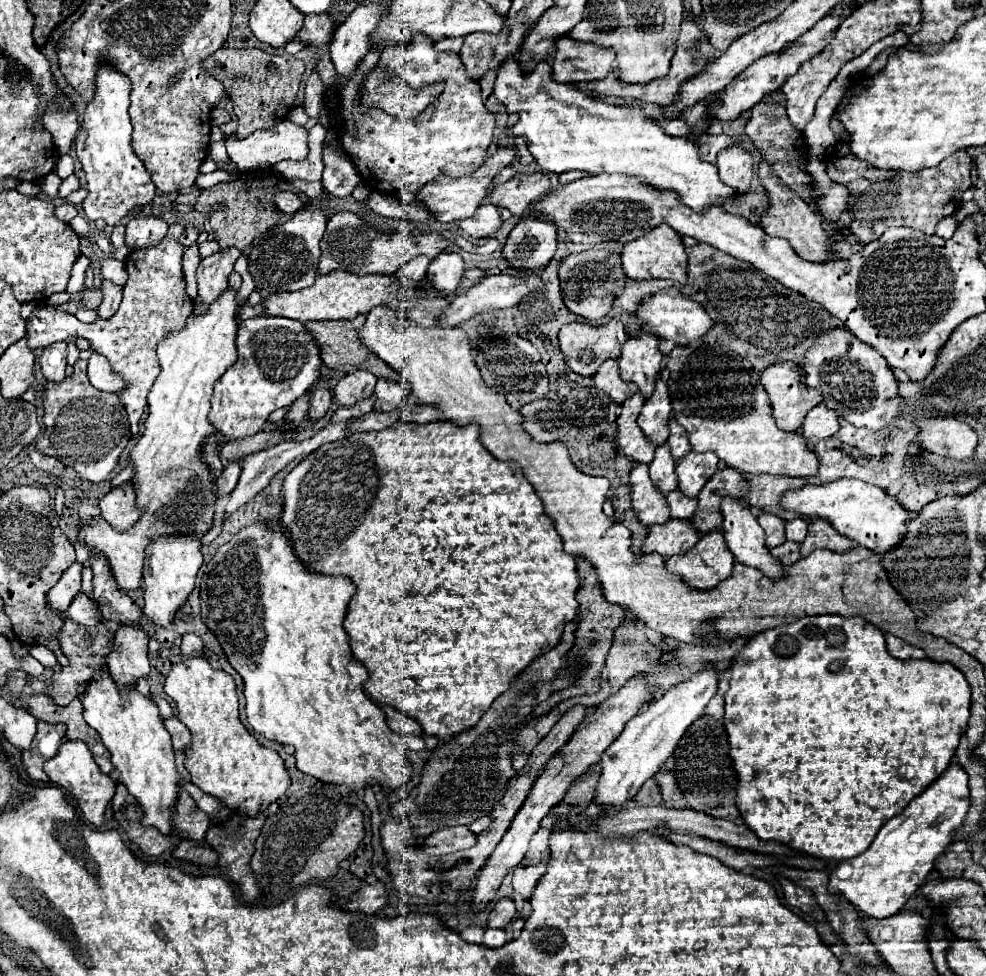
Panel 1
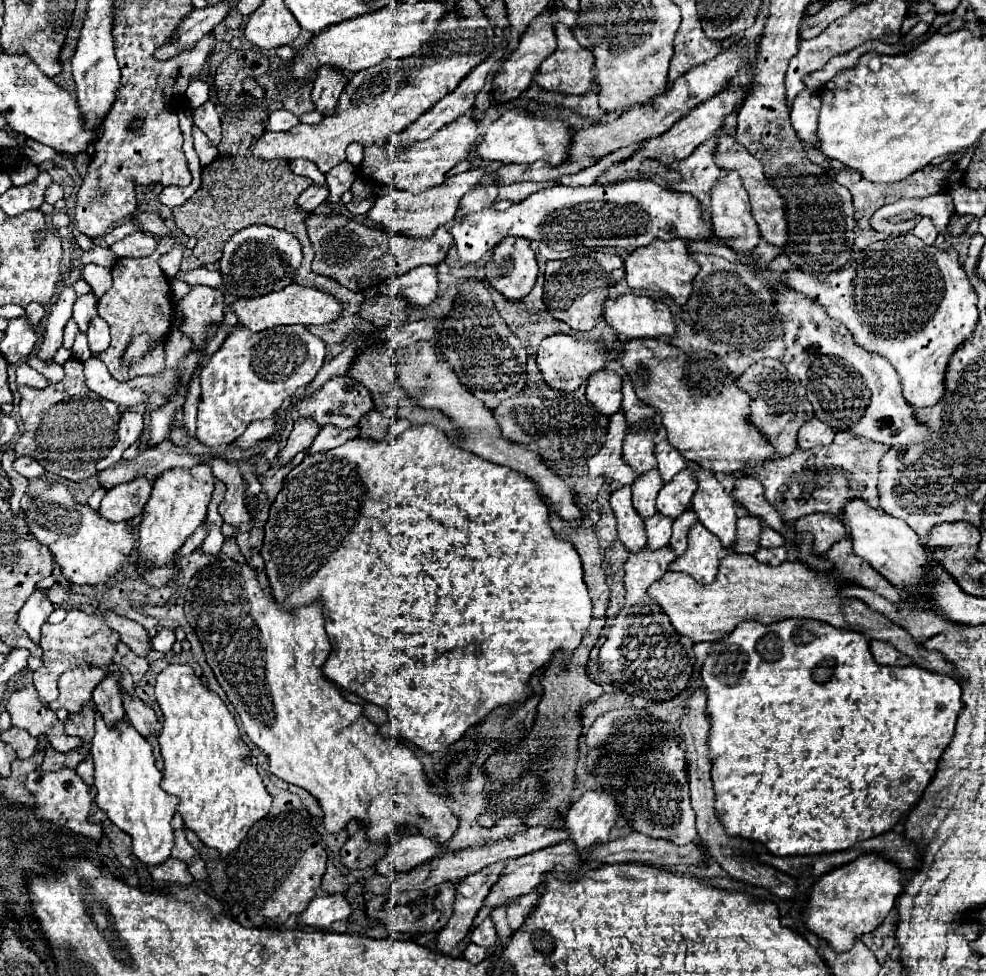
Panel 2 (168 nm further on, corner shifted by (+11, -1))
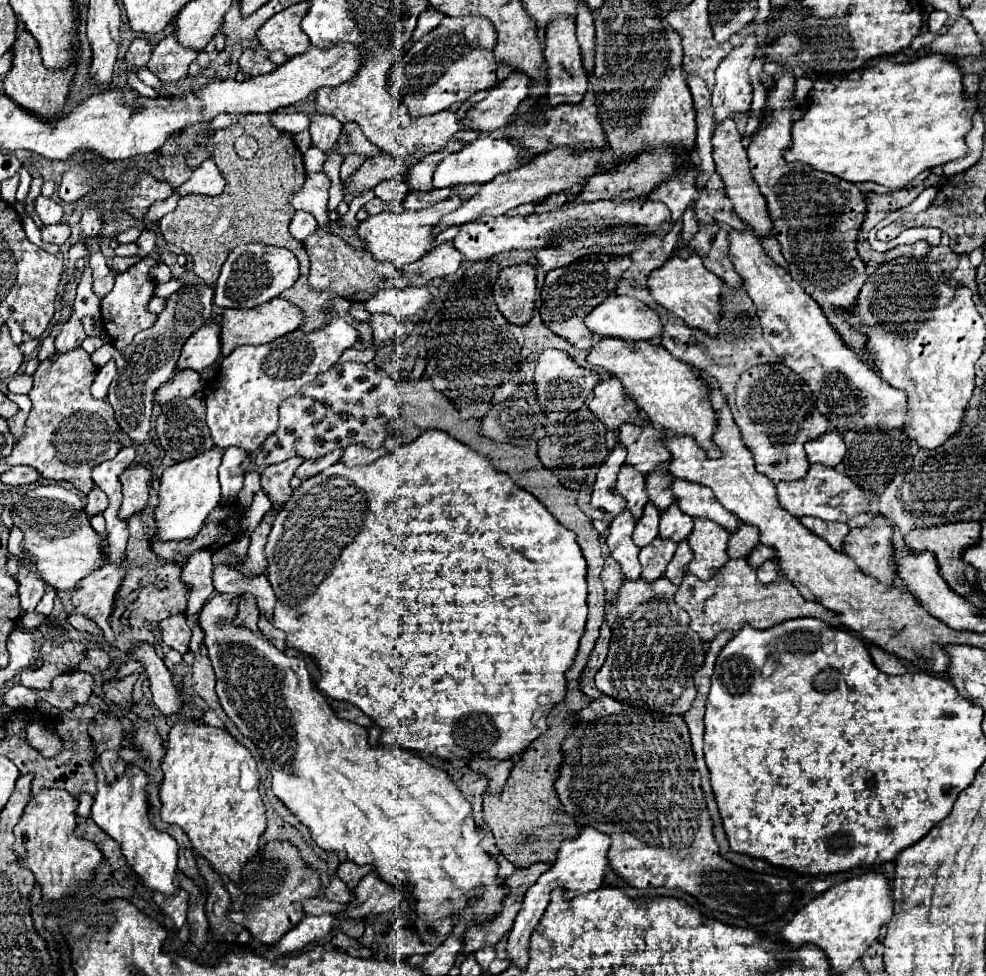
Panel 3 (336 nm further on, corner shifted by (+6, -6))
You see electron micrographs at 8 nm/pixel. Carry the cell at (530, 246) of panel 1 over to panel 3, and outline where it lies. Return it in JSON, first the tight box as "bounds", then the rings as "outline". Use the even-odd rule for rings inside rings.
{"bounds":[494,264,536,324],"outline":[[[516,264],[500,270],[494,284],[494,300],[512,324],[528,324],[536,302],[536,266]]]}

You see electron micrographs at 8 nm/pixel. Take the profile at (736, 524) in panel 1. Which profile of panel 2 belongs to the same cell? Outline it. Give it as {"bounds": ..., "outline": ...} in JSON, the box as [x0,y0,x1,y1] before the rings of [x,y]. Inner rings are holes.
{"bounds":[687,461,737,549],"outline":[[[687,461],[687,465],[693,469],[693,477],[697,481],[691,509],[697,513],[699,521],[719,537],[723,547],[731,549],[737,533],[737,511],[733,497],[723,491],[711,469],[703,469],[695,461]]]}

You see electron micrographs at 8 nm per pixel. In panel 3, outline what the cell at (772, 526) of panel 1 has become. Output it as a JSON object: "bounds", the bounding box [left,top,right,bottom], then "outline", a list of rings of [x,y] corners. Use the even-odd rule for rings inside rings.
{"bounds":[728,524,758,558],"outline":[[[740,524],[738,532],[730,534],[728,540],[728,556],[730,558],[746,558],[758,546],[758,528],[750,524]]]}

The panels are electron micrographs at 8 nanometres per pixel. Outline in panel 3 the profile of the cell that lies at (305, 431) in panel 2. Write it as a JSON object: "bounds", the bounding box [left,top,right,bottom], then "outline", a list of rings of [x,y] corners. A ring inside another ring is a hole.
{"bounds":[262,458,304,510],"outline":[[[288,458],[286,462],[266,466],[262,472],[262,490],[268,492],[270,500],[274,504],[280,504],[278,510],[284,506],[284,502],[290,498],[290,478],[294,476],[296,468],[304,462],[304,458]]]}

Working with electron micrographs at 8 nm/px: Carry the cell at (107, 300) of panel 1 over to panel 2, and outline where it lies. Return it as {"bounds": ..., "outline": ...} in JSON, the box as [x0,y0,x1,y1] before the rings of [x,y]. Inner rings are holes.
{"bounds":[87,319,109,353],"outline":[[[93,319],[89,323],[89,331],[87,331],[87,339],[89,339],[89,349],[91,353],[101,353],[105,349],[109,349],[109,325],[105,325],[103,319]]]}

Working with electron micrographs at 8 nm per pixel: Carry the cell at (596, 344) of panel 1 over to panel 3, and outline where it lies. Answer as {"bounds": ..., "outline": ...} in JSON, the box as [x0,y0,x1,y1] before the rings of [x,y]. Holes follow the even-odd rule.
{"bounds":[534,350,602,424],"outline":[[[544,350],[538,358],[538,366],[534,372],[534,384],[536,384],[536,398],[542,406],[542,412],[546,414],[550,424],[558,424],[568,420],[572,412],[576,412],[592,394],[594,386],[600,384],[602,378],[598,372],[582,368],[572,360],[564,350]]]}

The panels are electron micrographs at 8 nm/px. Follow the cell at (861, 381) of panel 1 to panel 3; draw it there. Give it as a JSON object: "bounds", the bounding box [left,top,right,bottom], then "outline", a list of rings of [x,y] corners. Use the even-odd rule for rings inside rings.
{"bounds":[728,226,906,430],"outline":[[[750,226],[744,230],[730,230],[728,242],[730,260],[742,276],[746,292],[754,300],[768,344],[778,358],[810,386],[818,410],[828,418],[830,426],[840,430],[864,430],[872,426],[880,430],[906,430],[906,392],[884,382],[872,366],[866,366],[862,358],[854,356],[854,350],[844,346],[826,314],[822,314],[818,302],[790,278],[786,268],[778,266],[764,252]]]}

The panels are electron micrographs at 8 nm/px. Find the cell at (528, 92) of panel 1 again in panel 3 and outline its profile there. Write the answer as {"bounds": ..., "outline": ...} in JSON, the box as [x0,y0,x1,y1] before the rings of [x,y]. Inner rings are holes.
{"bounds":[434,135,528,188],"outline":[[[487,135],[478,137],[474,142],[466,144],[460,152],[446,156],[434,170],[434,188],[444,186],[456,186],[456,184],[470,184],[470,182],[490,182],[494,176],[510,172],[518,166],[524,166],[528,162],[528,152],[520,142],[514,142],[514,138],[492,138]]]}

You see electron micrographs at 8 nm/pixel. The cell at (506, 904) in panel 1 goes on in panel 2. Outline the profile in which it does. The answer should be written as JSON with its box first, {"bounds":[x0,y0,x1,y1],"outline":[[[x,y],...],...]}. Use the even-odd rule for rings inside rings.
{"bounds":[471,917,497,949],"outline":[[[487,917],[481,925],[477,925],[473,931],[471,931],[471,941],[475,945],[481,945],[485,949],[491,949],[497,941],[497,933],[495,933],[495,927],[493,927],[493,921]]]}

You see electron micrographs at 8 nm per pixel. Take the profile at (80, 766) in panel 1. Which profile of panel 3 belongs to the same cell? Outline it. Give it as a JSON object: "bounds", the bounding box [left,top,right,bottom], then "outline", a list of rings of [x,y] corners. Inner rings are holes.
{"bounds":[14,790,102,900],"outline":[[[42,790],[30,798],[20,822],[14,828],[14,850],[20,862],[34,872],[36,882],[42,884],[42,894],[46,900],[58,900],[72,892],[72,888],[76,888],[80,882],[88,882],[96,866],[102,862],[102,852],[98,846],[74,834],[78,824],[76,808],[78,798],[66,794],[66,790]]]}

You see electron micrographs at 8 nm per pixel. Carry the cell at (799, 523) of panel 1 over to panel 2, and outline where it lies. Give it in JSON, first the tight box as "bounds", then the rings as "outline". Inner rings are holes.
{"bounds":[759,529,787,547],"outline":[[[763,529],[761,531],[761,539],[759,539],[759,547],[781,547],[781,545],[785,545],[787,541],[779,535],[779,533],[775,533],[773,529]]]}

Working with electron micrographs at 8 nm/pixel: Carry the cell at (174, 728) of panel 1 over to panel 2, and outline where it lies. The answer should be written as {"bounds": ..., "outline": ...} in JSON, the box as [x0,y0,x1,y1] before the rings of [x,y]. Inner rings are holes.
{"bounds":[123,693,159,737],"outline":[[[123,693],[123,706],[129,723],[143,735],[149,737],[151,733],[157,733],[159,729],[159,719],[155,715],[155,711],[151,711],[149,705],[145,705],[141,699]]]}

